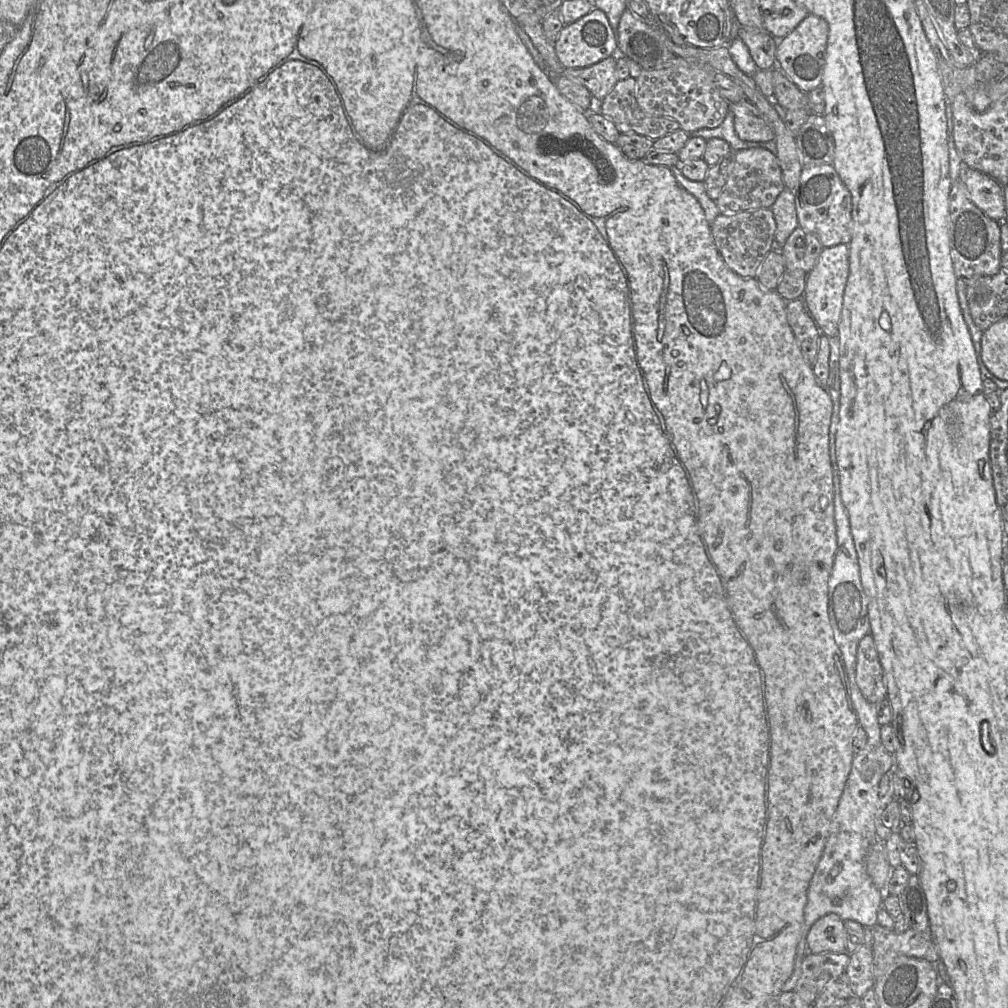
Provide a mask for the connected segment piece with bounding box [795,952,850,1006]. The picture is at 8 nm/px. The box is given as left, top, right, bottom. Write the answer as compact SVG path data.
M807 953L801 961L801 974L795 991L808 1004L833 980L840 979L850 961L850 953Z

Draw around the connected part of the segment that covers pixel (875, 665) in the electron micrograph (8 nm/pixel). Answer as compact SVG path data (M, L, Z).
M871 634L864 636L857 648L855 685L872 704L887 698L884 670Z

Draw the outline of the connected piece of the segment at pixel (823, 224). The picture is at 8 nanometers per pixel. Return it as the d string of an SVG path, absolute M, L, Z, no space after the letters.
M832 164L804 166L794 194L798 223L803 230L815 234L824 248L850 244L852 196Z

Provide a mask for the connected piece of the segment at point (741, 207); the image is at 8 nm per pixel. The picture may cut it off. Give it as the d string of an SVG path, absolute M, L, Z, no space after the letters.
M762 147L743 149L734 153L732 170L715 202L720 212L727 215L760 208L771 209L785 188L781 166L776 155Z

